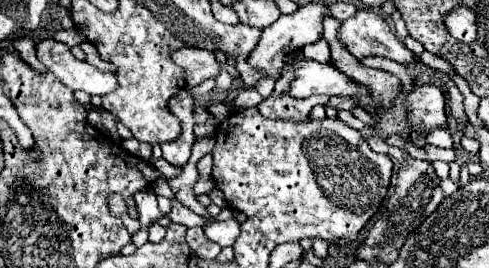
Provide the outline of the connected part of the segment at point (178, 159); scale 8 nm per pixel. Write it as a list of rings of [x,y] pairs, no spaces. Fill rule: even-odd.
[[[194,120],[188,122],[188,126],[182,124],[182,132],[176,140],[172,140],[168,144],[162,144],[164,160],[168,160],[176,168],[182,168],[190,158],[190,150],[192,150],[192,144],[194,144],[192,128],[194,128]]]

